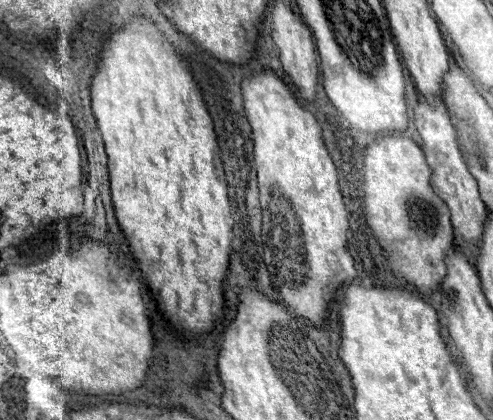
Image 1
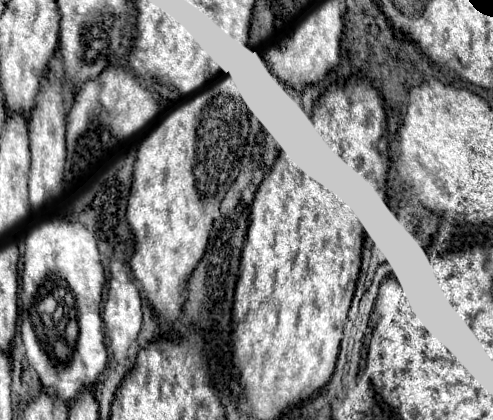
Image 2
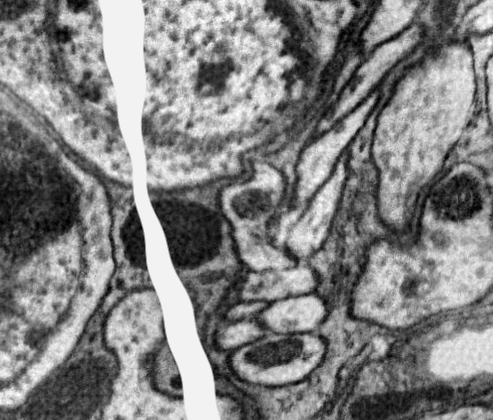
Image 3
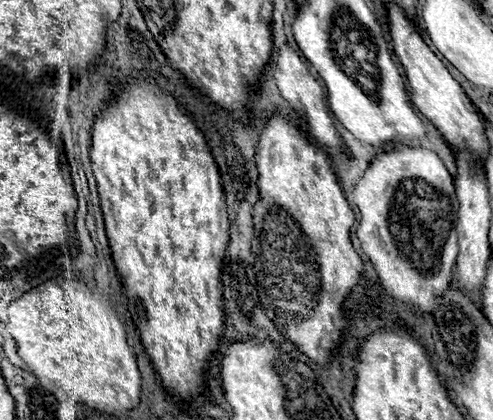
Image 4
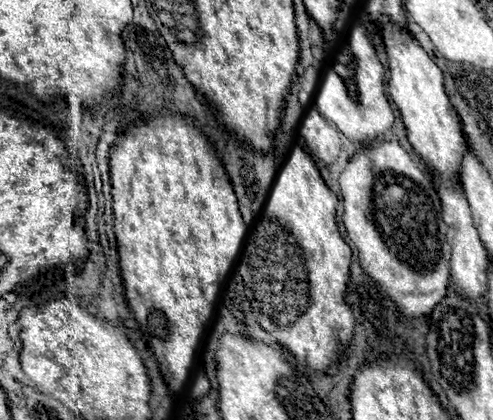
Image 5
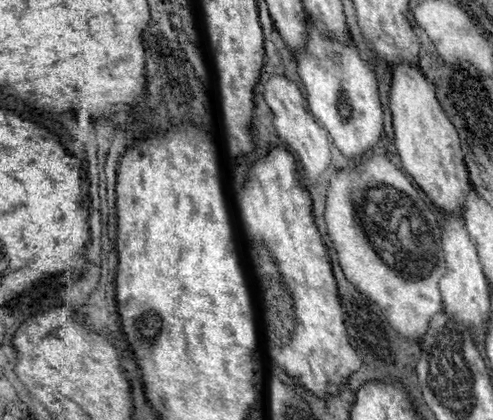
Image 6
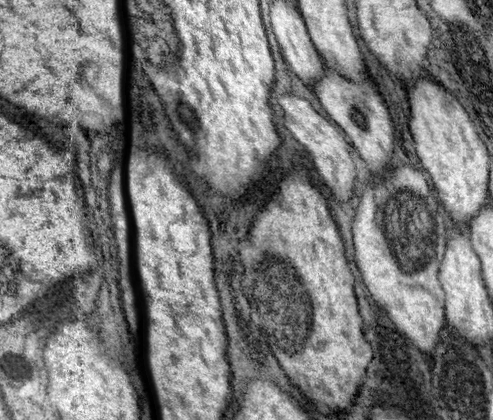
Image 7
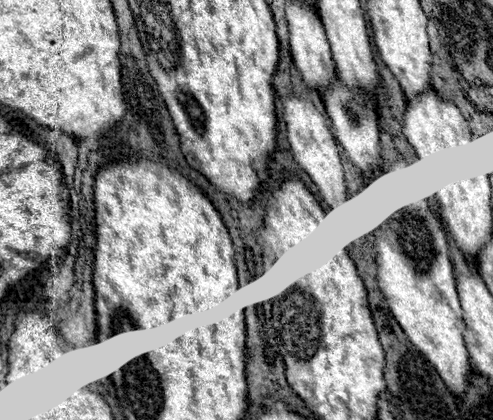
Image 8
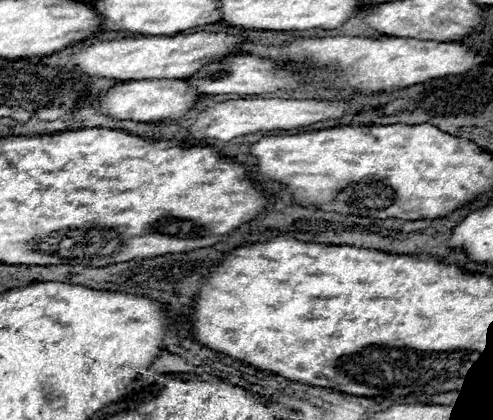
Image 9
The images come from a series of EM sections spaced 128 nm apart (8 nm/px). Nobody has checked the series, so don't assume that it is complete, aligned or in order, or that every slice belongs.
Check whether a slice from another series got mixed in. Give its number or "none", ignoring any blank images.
3

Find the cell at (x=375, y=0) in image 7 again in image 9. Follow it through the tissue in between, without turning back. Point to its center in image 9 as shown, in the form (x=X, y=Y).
(x=149, y=10)

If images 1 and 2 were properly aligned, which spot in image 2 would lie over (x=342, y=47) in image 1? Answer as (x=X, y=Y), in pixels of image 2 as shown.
(x=72, y=317)

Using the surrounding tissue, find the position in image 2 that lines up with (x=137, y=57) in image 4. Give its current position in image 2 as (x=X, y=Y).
(x=261, y=407)

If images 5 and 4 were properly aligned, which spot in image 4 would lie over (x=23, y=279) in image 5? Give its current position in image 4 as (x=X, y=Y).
(x=25, y=272)

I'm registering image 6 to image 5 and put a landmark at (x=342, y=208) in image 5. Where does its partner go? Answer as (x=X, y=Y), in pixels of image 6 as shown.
(x=324, y=211)

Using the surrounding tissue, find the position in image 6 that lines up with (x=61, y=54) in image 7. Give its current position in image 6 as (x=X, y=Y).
(x=70, y=64)

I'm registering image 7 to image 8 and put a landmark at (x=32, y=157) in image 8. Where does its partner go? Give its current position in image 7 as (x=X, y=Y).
(x=50, y=169)

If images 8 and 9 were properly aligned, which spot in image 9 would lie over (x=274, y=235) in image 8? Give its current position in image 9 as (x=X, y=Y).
(x=291, y=191)

